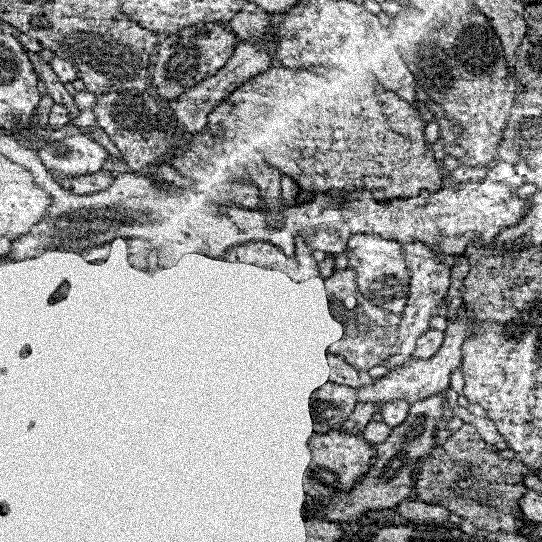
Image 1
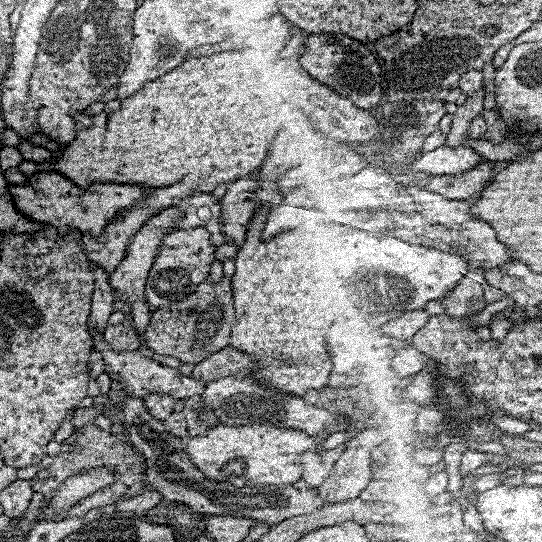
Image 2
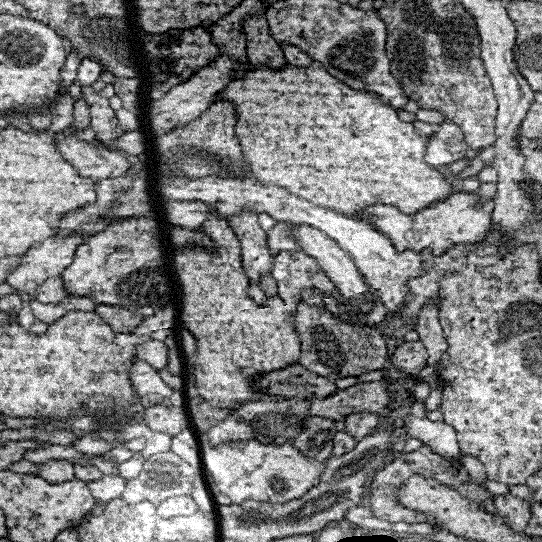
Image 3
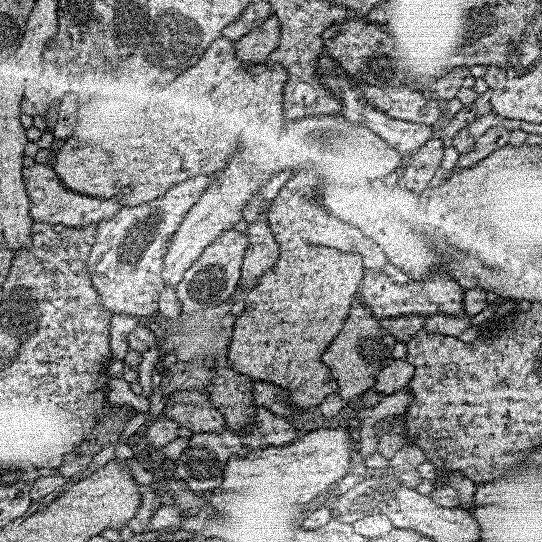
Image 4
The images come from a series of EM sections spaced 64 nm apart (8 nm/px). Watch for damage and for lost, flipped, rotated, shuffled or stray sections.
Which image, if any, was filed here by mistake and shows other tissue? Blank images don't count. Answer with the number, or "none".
none

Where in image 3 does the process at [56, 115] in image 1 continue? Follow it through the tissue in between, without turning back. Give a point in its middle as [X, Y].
[82, 116]

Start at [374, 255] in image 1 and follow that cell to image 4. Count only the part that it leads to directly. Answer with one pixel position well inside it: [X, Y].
[209, 282]

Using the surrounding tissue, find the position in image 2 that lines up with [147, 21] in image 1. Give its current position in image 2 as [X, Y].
[383, 28]

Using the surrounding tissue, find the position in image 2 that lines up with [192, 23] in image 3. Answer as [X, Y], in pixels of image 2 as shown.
[332, 35]

